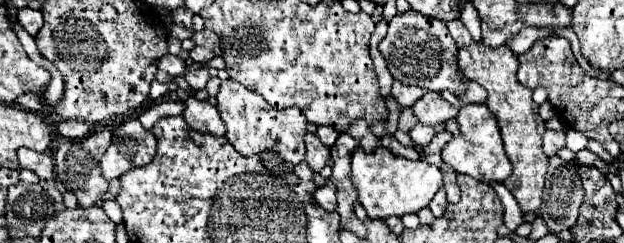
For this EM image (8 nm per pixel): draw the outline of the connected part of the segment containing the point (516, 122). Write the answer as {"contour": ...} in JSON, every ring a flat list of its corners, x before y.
{"contour":[[482,42,470,44,468,48,462,48,458,52,458,66,464,74,464,78,478,82,488,92,486,106,492,110,492,114,498,120,504,150,514,166,514,172,510,178,504,180,504,186,512,192,512,196,518,200,524,214,536,212,542,202,542,190,544,190,544,176,548,168,548,158,542,152,542,134,546,132,544,120,538,114,538,104,532,100,532,90,522,86,516,78,518,70,518,58,508,46,490,48]]}

